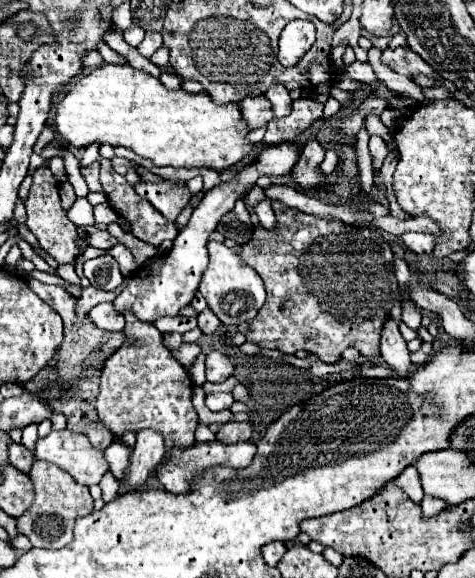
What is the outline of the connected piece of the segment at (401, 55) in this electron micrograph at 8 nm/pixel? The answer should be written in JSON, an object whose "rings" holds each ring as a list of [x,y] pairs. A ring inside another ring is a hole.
{"rings":[[[395,48],[395,50],[383,50],[383,56],[381,56],[381,62],[395,70],[397,74],[403,74],[403,76],[409,76],[409,78],[415,78],[419,74],[425,74],[429,78],[437,78],[441,80],[441,76],[421,58],[417,56],[413,50],[409,48]]]}

